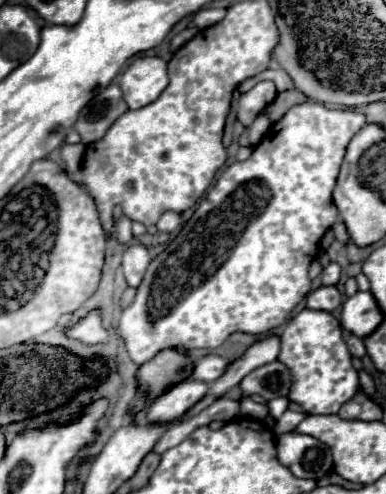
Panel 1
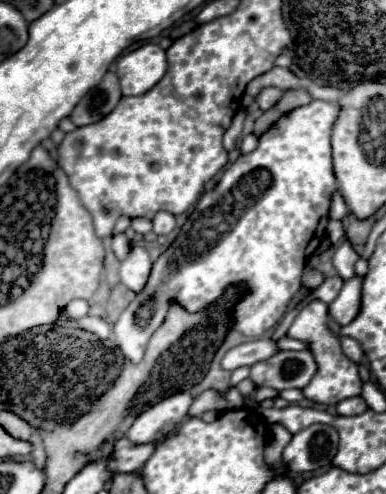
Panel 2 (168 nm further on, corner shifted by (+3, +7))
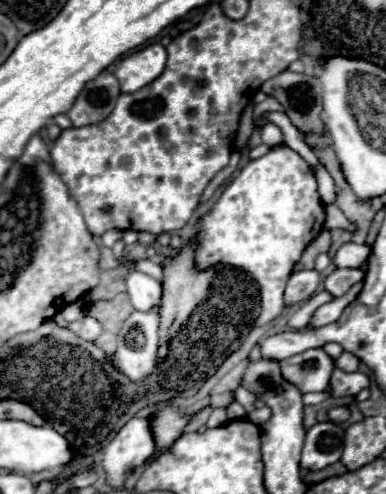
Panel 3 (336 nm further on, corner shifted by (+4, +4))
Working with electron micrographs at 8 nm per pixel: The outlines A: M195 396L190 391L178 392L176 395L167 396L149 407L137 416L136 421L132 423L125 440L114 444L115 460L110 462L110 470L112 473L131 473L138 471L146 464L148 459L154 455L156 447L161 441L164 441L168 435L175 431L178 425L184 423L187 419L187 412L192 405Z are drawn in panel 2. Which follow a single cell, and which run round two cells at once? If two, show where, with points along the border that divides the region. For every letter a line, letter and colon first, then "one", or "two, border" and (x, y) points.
A: two, border (125, 440), (131, 443), (152, 440), (159, 442)

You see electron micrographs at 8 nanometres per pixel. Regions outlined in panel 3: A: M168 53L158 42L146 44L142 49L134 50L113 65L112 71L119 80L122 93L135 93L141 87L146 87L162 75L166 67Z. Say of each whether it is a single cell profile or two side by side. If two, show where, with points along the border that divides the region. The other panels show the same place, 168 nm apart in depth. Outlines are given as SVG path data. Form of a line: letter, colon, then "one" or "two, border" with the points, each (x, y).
A: one

